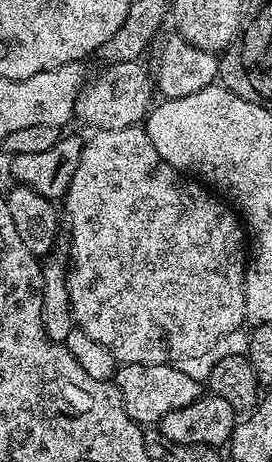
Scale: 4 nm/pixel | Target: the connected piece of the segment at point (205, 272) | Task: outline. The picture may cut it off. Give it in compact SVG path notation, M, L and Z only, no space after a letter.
M134 126L123 130L100 130L92 133L90 140L84 141L79 170L75 170L75 178L71 178L71 186L63 197L64 215L69 215L69 261L68 290L71 298L74 325L87 338L95 338L113 355L118 365L123 364L173 364L185 362L181 360L197 360L209 356L211 346L223 338L223 334L231 334L246 323L245 315L245 265L247 263L247 232L236 211L220 195L214 194L208 187L202 186L196 179L186 178L176 168L172 168L163 158L159 158L159 150L151 146L151 138L144 127Z

